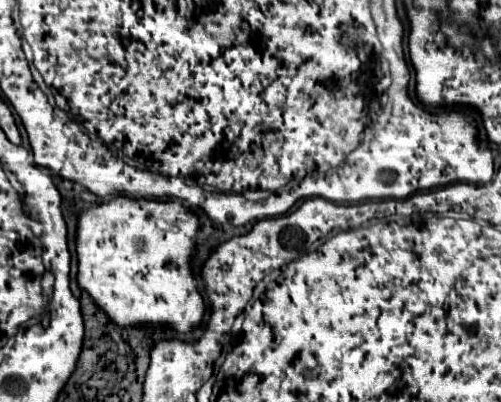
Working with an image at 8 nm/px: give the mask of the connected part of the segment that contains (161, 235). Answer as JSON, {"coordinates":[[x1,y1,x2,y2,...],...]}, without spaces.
{"coordinates":[[126,195,112,197,108,203,94,205,92,209,86,209,78,217,78,237,76,237,76,247,78,247,78,283,84,291,90,293,90,297,108,313,108,317,116,325,168,325,174,327,178,333,190,333,196,323,204,315,204,299,202,293,198,291,198,283,190,271,190,257,194,253,194,241,196,241,196,231,198,231,198,219,180,203,180,201,156,201,156,199,132,199]]}

